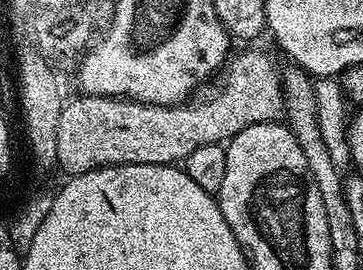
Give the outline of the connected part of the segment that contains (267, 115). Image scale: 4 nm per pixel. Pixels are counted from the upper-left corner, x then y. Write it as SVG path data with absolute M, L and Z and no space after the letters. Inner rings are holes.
M251 48L232 54L214 83L201 85L186 103L153 105L91 94L70 98L57 123L58 168L74 175L109 165L176 164L203 144L225 143L245 127L280 120L285 109L282 72L269 56Z

